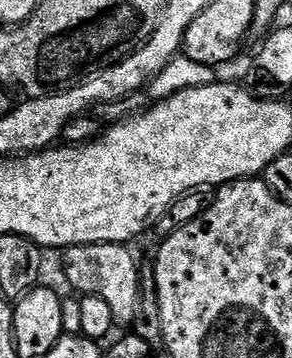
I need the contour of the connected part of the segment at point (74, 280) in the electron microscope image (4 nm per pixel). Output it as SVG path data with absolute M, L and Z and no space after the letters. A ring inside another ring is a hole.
M90 243L80 247L69 247L62 252L63 275L73 290L80 296L101 297L109 304L116 324L134 324L137 317L137 301L141 294L139 289L140 264L135 263L128 248L122 243Z

